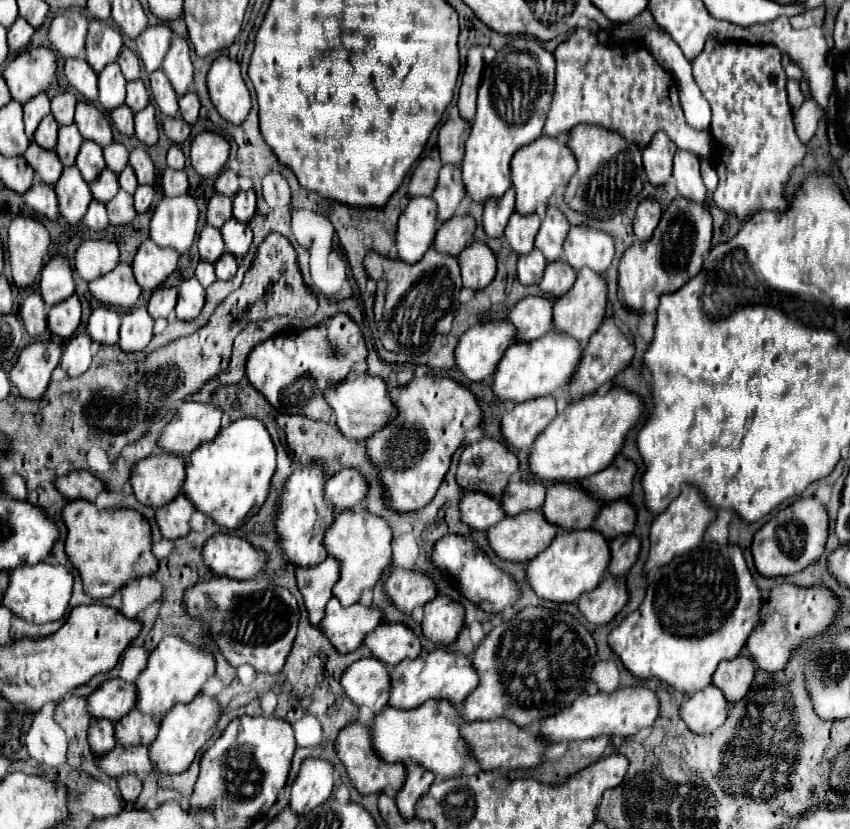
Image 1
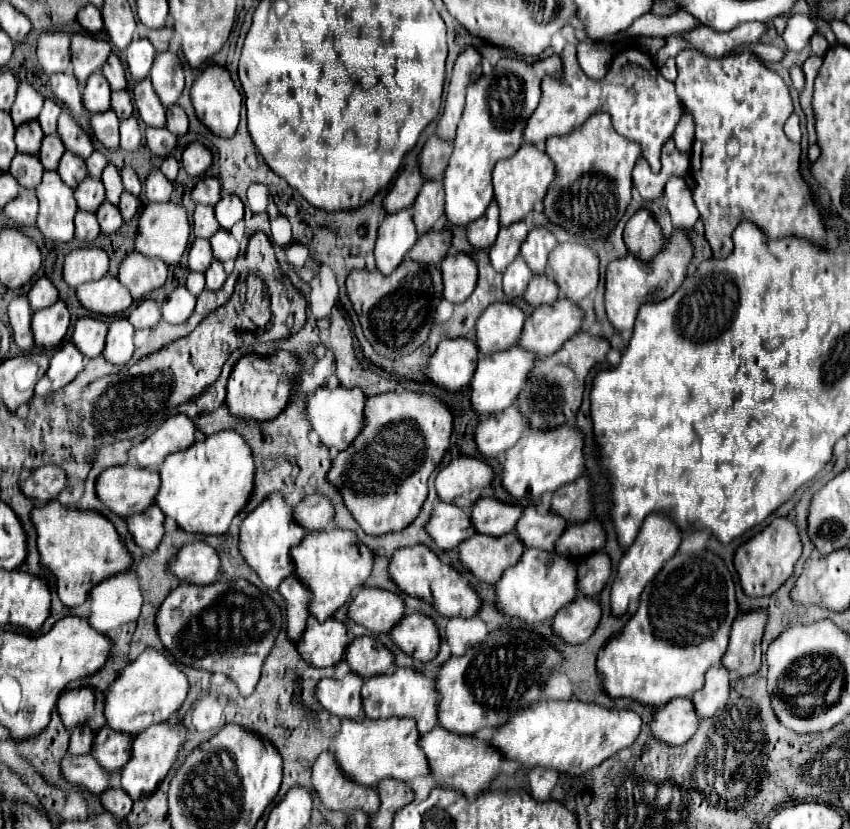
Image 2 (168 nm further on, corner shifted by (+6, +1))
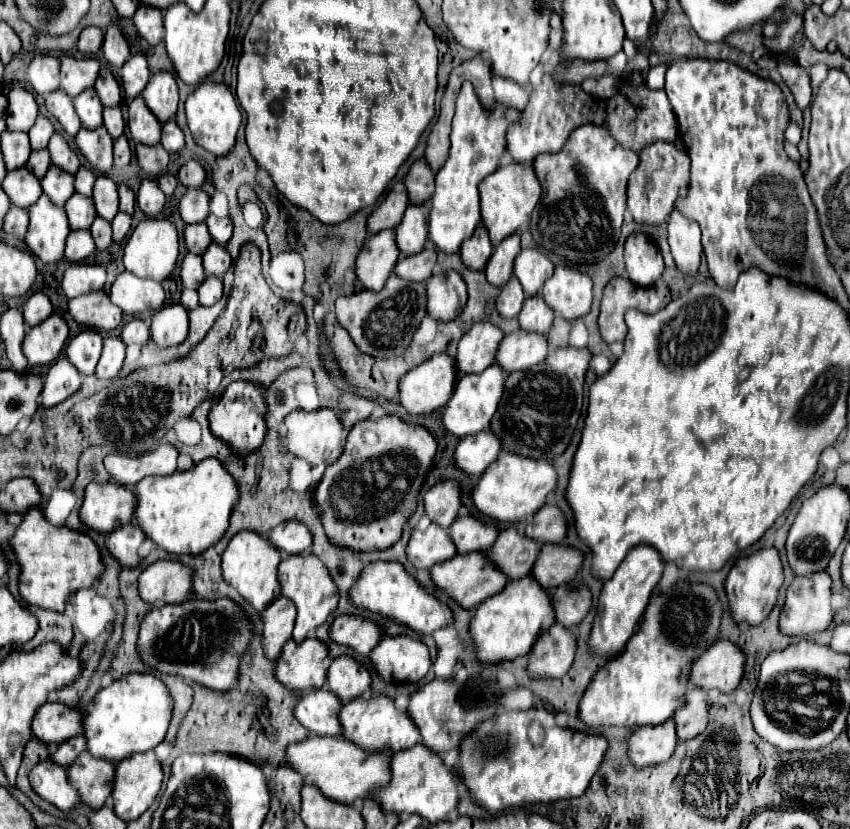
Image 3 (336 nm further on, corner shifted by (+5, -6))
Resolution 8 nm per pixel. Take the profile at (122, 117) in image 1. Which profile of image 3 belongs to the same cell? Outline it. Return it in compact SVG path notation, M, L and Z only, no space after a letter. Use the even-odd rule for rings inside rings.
M100 126L96 130L82 128L74 140L76 140L80 154L92 166L92 170L96 170L98 174L110 172L110 168L112 168L112 142L114 140L110 138L110 134L106 132L104 126Z

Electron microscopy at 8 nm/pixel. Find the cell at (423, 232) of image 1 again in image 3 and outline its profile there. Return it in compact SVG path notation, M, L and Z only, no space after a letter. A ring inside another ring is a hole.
M382 230L364 240L364 246L356 258L356 278L364 290L378 292L398 262L398 246L394 230Z

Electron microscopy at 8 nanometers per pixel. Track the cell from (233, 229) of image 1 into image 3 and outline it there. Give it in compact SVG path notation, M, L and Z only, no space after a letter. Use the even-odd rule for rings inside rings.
M210 244L206 248L206 252L202 254L202 260L204 260L204 272L210 274L210 276L224 276L224 272L230 268L230 254L224 246L218 246L218 244Z

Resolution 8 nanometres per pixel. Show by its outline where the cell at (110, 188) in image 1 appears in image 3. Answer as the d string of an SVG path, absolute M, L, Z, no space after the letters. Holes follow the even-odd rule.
M82 194L70 196L68 202L64 204L64 210L66 210L66 216L68 216L70 230L88 230L90 224L94 222L94 218L96 218L92 198L86 198Z

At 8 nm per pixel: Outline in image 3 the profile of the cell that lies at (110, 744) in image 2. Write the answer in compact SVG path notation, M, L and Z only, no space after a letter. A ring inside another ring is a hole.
M82 752L68 766L68 780L78 790L82 804L92 808L102 808L112 792L114 764L106 760L96 760L88 752Z

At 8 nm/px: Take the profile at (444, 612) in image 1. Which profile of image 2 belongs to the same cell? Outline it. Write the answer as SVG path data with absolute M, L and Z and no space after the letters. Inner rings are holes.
M413 613L403 617L391 631L391 639L399 649L417 661L431 661L439 653L441 635L435 621L425 613Z

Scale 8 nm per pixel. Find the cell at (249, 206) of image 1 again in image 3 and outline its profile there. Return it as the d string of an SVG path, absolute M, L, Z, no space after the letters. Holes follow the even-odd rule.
M210 214L206 224L208 224L208 230L216 244L224 246L230 240L230 236L232 236L232 220L230 218L216 218L214 214Z

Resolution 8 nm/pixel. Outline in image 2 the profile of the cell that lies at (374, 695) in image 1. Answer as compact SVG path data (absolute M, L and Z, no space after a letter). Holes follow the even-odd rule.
M347 673L343 679L321 679L317 685L317 699L329 713L341 719L363 719L361 687L365 681L357 673Z

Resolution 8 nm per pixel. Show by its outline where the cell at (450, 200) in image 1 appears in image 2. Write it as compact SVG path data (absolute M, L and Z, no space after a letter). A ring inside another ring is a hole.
M425 181L421 193L413 203L413 221L417 225L417 233L425 233L433 229L435 221L443 215L445 193L441 193L441 181Z

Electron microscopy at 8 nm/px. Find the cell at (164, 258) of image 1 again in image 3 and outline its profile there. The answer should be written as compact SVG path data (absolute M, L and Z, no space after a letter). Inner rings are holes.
M122 272L110 288L110 300L122 308L124 314L138 314L144 310L158 310L164 304L164 290L156 280Z

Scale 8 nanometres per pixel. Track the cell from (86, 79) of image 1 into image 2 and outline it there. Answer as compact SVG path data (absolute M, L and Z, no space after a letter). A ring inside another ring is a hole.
M55 73L55 75L51 75L49 83L51 83L51 89L57 95L57 99L61 99L71 109L73 117L77 119L85 109L85 105L81 101L81 89L79 89L77 79L73 79L71 73Z

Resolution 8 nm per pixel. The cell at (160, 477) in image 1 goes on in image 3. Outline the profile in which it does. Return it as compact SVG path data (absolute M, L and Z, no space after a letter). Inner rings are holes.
M92 482L84 490L84 502L78 510L80 520L94 532L108 534L114 528L132 522L136 496L130 488L116 482Z

